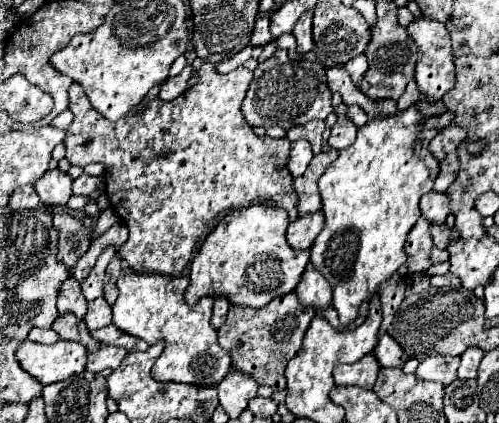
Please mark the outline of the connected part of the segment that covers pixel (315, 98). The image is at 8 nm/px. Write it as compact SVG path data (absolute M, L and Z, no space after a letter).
M277 49L273 57L259 63L255 77L243 101L243 115L251 127L283 127L289 131L295 125L305 125L311 119L325 119L333 111L331 91L325 79L325 67L311 61L293 61L287 51Z

